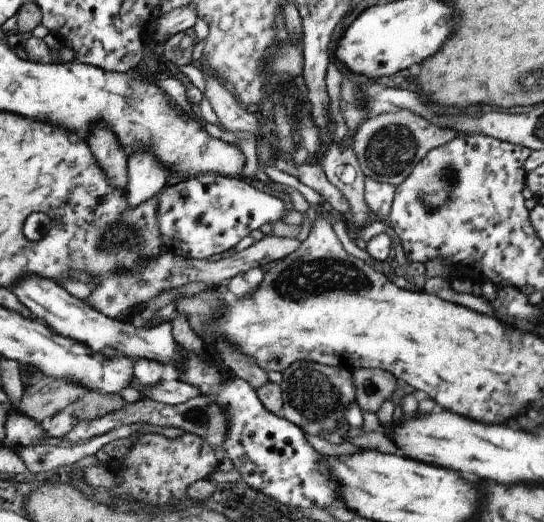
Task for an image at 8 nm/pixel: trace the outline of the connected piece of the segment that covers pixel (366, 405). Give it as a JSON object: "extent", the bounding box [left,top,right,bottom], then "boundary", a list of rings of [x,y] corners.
{"extent":[351,368,395,413],"boundary":[[[359,368],[351,374],[355,387],[354,398],[361,410],[376,413],[383,401],[391,397],[395,390],[395,376],[385,370]]]}

